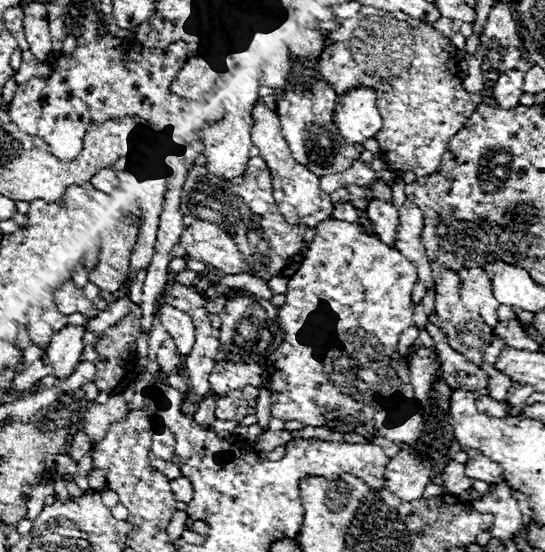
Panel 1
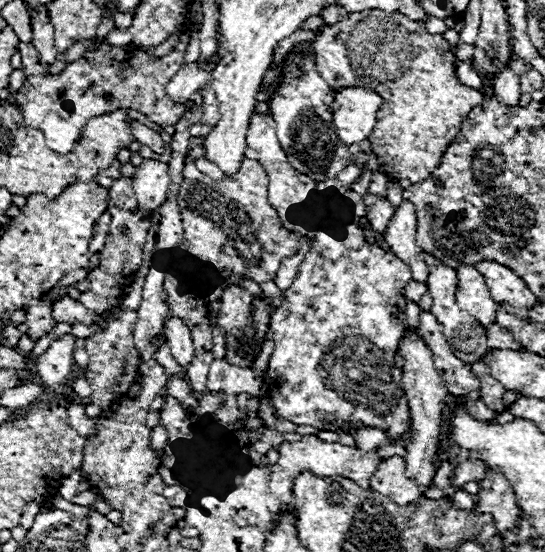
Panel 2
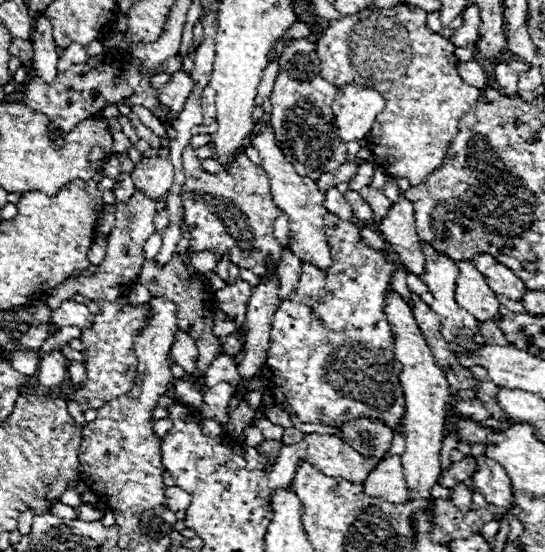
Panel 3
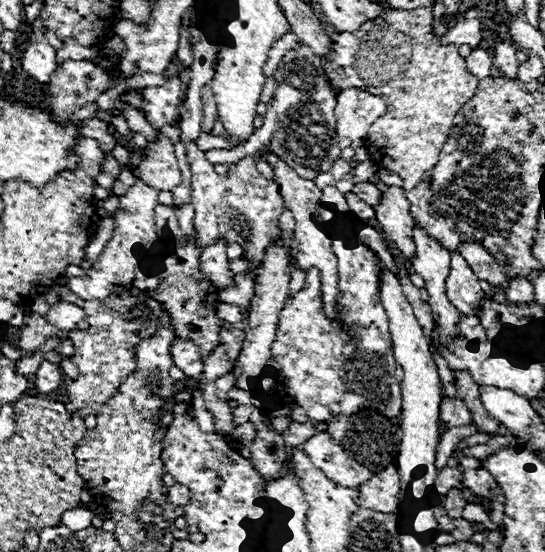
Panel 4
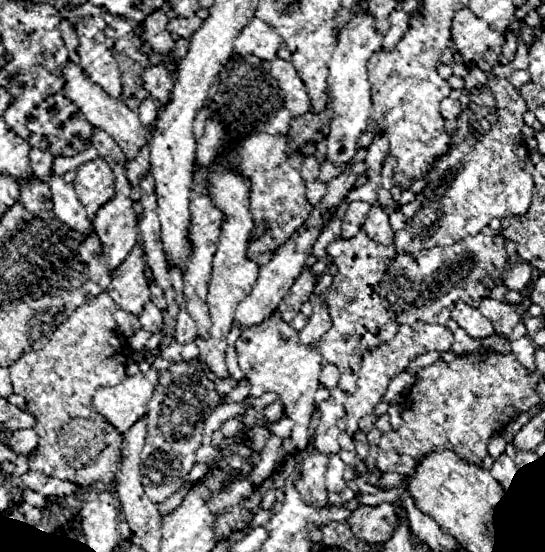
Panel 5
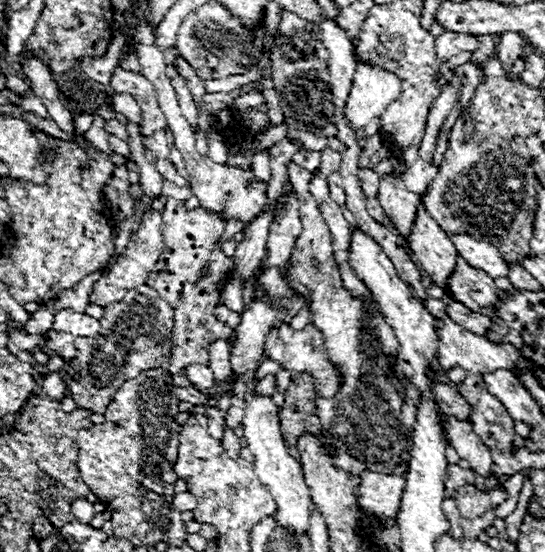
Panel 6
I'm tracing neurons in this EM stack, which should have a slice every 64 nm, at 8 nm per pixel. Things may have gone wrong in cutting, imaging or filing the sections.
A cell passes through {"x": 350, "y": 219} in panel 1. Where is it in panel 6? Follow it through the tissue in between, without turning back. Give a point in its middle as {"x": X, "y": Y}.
{"x": 336, "y": 190}

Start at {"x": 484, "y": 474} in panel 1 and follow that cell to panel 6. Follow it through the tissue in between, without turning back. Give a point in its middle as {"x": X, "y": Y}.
{"x": 456, "y": 477}

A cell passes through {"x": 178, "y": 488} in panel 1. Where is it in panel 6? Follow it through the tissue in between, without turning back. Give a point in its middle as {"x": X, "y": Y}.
{"x": 184, "y": 501}

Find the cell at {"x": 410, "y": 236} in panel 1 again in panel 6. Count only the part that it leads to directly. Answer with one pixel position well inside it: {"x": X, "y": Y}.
{"x": 400, "y": 206}

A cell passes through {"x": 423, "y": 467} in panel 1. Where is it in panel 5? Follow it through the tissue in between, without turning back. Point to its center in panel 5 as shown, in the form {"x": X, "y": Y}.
{"x": 258, "y": 38}

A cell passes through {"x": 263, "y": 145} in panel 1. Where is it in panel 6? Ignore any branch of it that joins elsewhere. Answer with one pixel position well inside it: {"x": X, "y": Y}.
{"x": 364, "y": 421}

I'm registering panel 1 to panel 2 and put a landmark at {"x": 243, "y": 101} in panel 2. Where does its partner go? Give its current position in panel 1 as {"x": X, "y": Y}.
{"x": 245, "y": 95}

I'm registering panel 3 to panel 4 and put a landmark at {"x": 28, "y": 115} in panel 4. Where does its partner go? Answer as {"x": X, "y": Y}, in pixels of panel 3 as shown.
{"x": 35, "y": 122}

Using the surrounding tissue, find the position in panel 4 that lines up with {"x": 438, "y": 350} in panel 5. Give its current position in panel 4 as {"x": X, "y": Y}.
{"x": 84, "y": 274}

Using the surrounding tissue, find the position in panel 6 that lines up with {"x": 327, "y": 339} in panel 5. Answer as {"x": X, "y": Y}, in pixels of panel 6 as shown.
{"x": 202, "y": 241}

